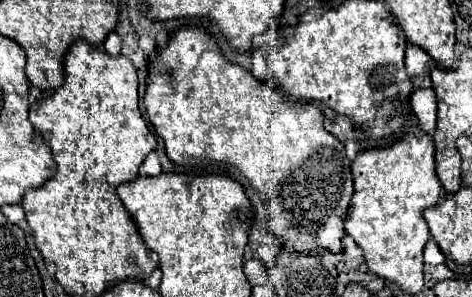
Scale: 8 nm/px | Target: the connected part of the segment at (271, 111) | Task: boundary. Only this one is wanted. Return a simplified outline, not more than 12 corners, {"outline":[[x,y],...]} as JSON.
{"outline":[[176,29],[146,79],[174,163],[232,163],[286,249],[342,253],[344,145],[318,105]]}

